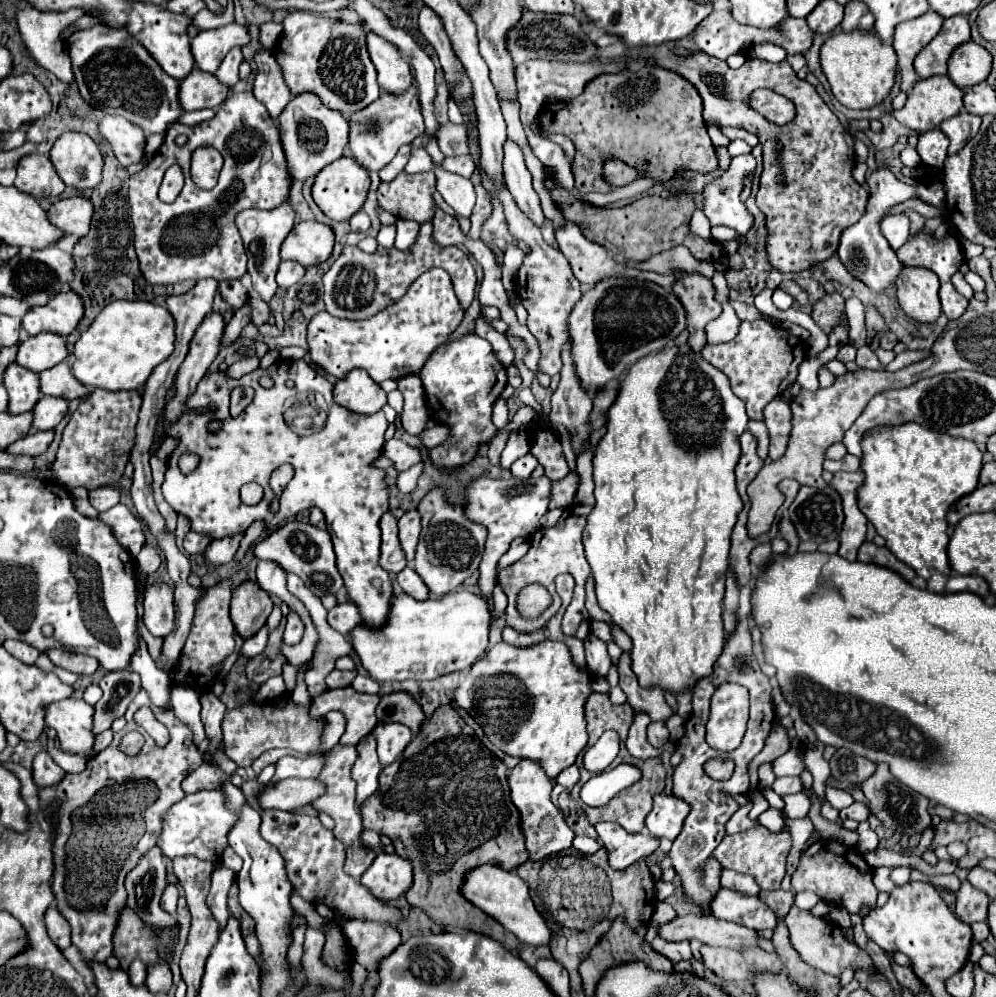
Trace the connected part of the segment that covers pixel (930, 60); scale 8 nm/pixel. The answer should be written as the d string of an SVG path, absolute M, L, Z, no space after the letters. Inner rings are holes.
M952 16L946 18L940 32L934 36L934 40L925 46L916 56L913 66L920 69L929 68L926 78L934 75L946 74L946 62L952 54L952 50L958 44L964 44L970 40L970 24L966 16Z

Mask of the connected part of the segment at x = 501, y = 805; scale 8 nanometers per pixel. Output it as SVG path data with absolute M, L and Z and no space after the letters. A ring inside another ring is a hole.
M440 706L434 716L422 726L414 736L410 746L402 752L402 758L392 762L380 772L380 790L362 804L362 824L366 830L376 830L386 834L396 854L408 858L414 866L414 884L406 894L410 906L422 908L432 920L456 930L470 930L488 936L510 952L516 950L520 940L516 940L508 930L504 930L496 920L484 914L480 908L470 904L460 896L460 886L464 874L474 866L492 862L498 866L520 866L528 860L524 846L524 836L520 832L520 814L510 800L510 788L506 782L508 768L504 762L492 754L474 734L474 730L462 720L462 716L452 706Z

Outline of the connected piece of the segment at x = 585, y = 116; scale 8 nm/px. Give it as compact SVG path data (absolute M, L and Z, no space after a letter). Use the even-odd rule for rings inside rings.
M634 66L618 74L600 74L584 88L580 96L568 102L544 104L540 110L540 124L546 132L564 134L574 142L576 156L572 158L570 168L580 192L608 192L612 188L602 178L602 164L608 154L624 160L626 164L638 168L646 178L656 178L658 182L666 182L666 178L670 180L680 166L700 174L718 170L716 150L702 120L700 94L680 74L660 66Z

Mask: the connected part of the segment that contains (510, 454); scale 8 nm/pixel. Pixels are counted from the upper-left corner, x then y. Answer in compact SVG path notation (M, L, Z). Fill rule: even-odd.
M525 431L509 433L509 439L500 457L501 467L510 469L512 463L529 453L530 444Z

